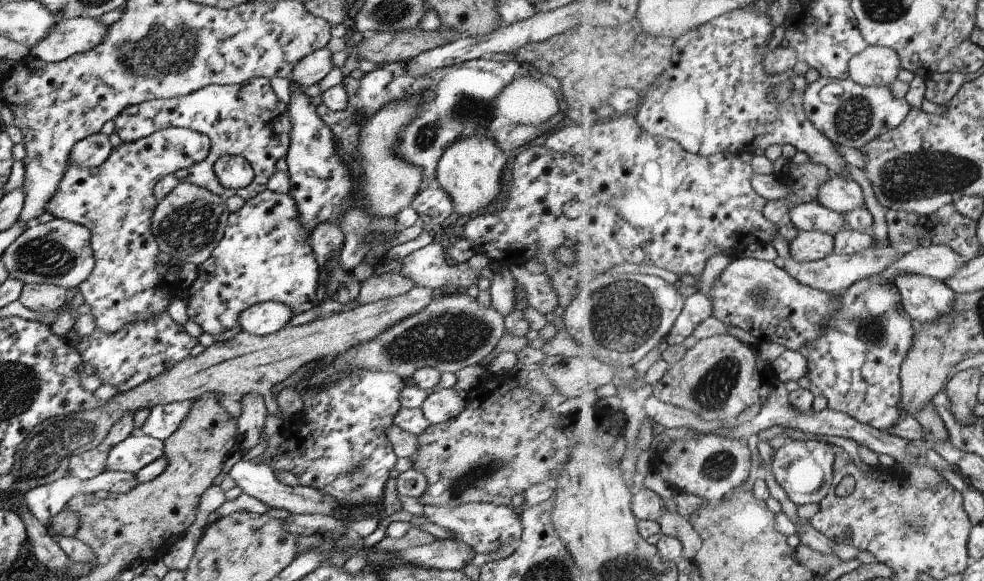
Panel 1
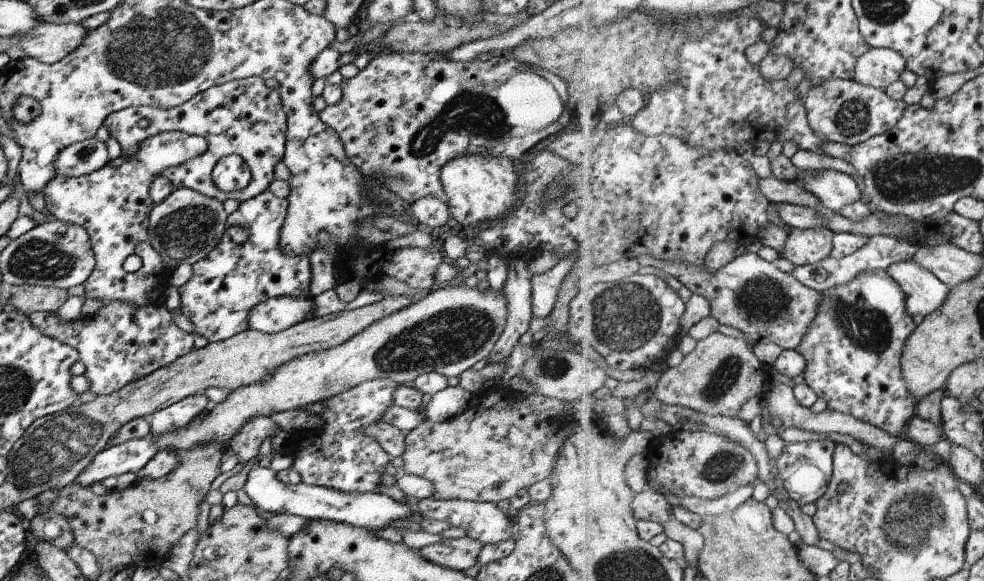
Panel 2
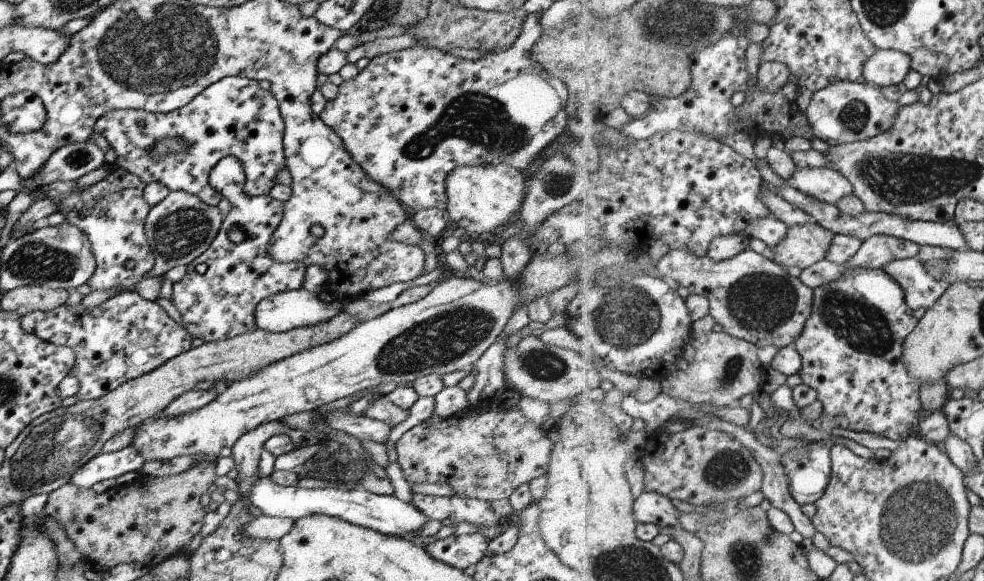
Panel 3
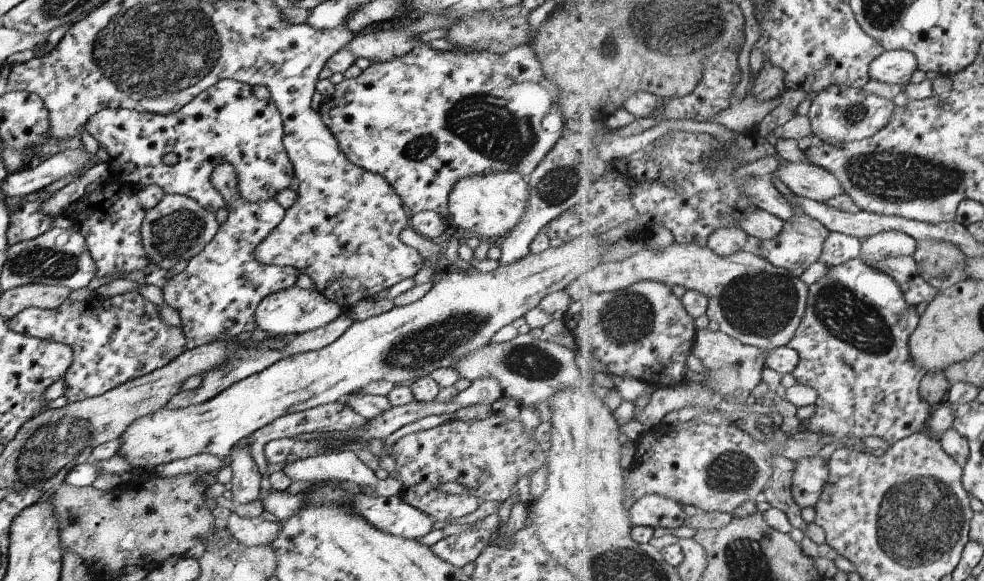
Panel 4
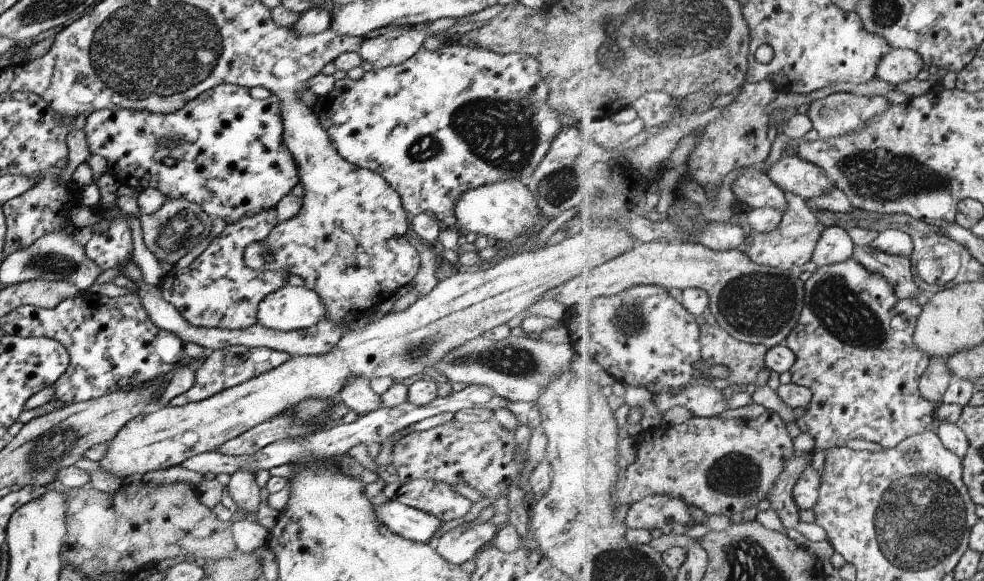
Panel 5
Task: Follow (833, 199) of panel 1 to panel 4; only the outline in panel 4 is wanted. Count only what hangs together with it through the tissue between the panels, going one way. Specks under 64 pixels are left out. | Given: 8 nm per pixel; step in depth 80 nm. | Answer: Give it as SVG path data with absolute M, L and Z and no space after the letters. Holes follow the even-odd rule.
M787 163L787 168L778 168L772 175L779 178L796 196L808 197L820 202L827 202L835 196L845 193L843 182L833 172L815 164Z

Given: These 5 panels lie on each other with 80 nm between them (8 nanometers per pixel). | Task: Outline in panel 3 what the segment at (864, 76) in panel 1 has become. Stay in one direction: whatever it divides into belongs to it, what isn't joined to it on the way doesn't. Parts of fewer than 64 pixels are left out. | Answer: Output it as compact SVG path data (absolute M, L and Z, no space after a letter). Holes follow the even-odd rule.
M879 49L865 62L865 82L873 82L876 86L901 84L912 69L912 62L913 58L900 50Z

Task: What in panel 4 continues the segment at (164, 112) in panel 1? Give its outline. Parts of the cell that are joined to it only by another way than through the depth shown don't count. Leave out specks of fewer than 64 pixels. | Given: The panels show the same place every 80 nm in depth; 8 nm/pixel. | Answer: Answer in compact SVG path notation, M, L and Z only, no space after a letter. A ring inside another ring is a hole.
M219 80L176 112L163 115L131 109L103 109L93 114L89 122L85 122L85 131L107 153L109 158L106 164L112 180L138 189L156 185L164 194L181 194L193 198L202 208L215 213L223 208L224 202L219 192L211 186L209 176L213 168L221 162L233 164L237 174L239 198L247 202L272 200L277 192L288 188L293 177L293 168L283 150L282 121L276 106L270 99L255 98L251 94L251 86L243 82ZM169 153L177 156L177 162L168 166L163 164L162 157Z

